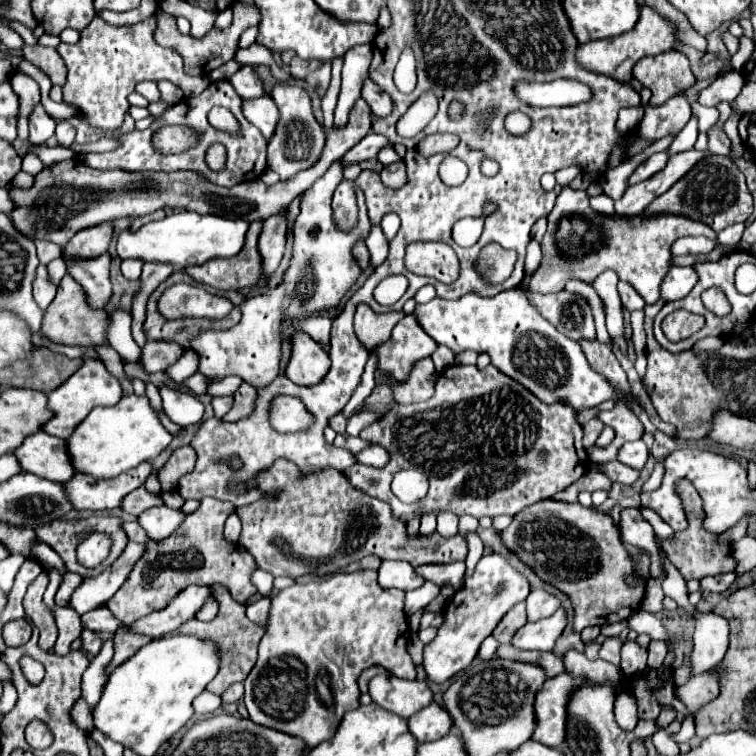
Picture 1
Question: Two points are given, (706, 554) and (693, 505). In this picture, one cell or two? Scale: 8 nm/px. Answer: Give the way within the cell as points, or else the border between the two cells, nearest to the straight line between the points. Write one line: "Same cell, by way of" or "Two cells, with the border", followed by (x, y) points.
Same cell, by way of (695, 530)

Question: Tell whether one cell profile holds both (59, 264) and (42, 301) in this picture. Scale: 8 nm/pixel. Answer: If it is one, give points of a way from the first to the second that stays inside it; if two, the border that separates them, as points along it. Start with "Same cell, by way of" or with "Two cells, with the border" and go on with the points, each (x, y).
Two cells, with the border (46, 265), (50, 275), (50, 280), (53, 283), (55, 283), (55, 285), (58, 286)

